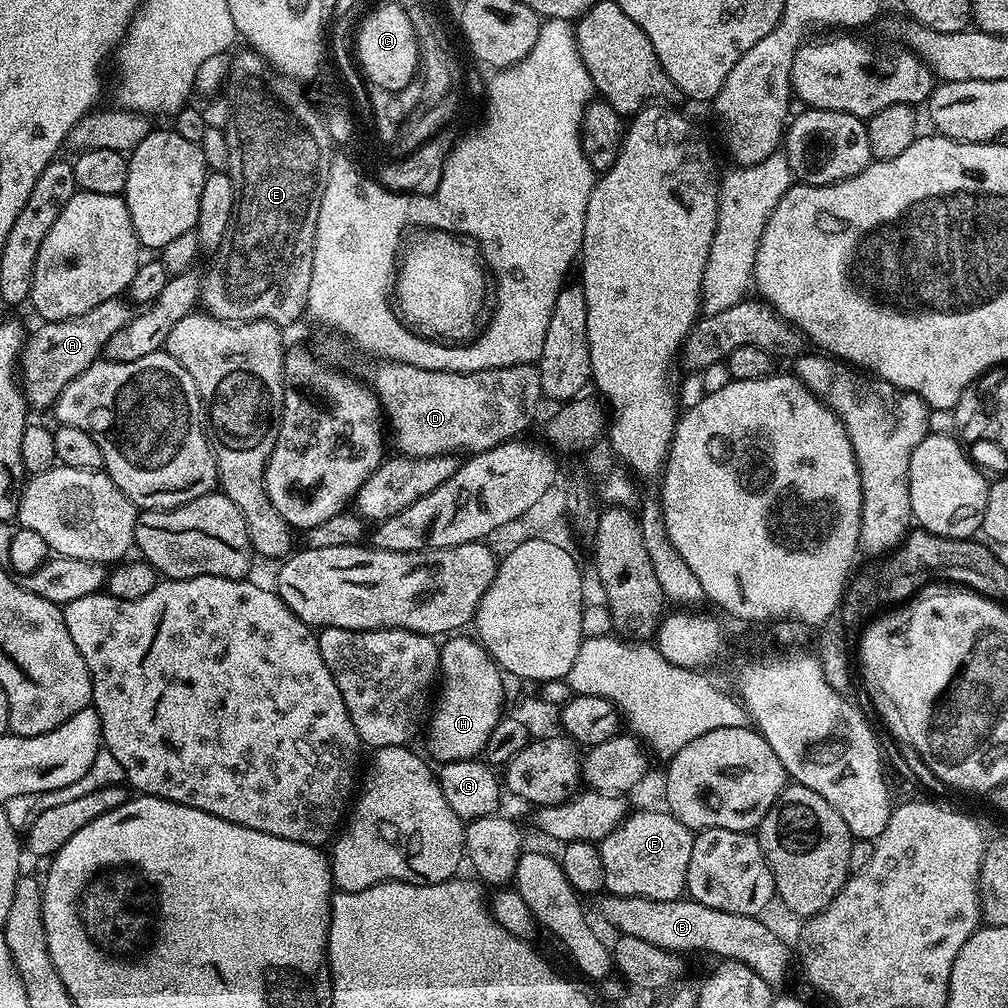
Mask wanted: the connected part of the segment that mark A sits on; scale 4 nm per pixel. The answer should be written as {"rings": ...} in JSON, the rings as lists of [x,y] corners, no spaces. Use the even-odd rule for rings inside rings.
{"rings":[[[117,298],[102,302],[94,306],[94,310],[86,310],[86,314],[69,320],[41,323],[41,328],[25,339],[18,357],[18,376],[22,381],[25,401],[31,407],[33,404],[36,408],[51,409],[63,388],[92,363],[101,359],[108,340],[114,338],[114,334],[122,330],[122,326],[126,326],[133,315],[133,309],[123,299]]]}

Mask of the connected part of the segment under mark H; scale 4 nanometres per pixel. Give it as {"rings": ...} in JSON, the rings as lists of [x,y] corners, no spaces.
{"rings":[[[464,634],[453,635],[451,638],[445,639],[448,641],[440,644],[440,670],[438,673],[440,697],[434,700],[434,707],[431,709],[430,719],[427,721],[427,724],[429,723],[429,753],[427,752],[427,755],[433,761],[436,759],[436,762],[440,764],[479,757],[486,746],[486,738],[490,738],[490,730],[494,730],[494,726],[502,718],[500,707],[504,704],[504,684],[500,681],[501,669],[478,639],[460,635]]]}

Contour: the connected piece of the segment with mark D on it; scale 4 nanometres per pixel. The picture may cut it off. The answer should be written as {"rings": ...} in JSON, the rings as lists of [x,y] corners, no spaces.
{"rings":[[[395,362],[381,365],[376,372],[374,391],[380,398],[391,429],[393,426],[396,430],[399,451],[413,458],[452,454],[457,451],[455,448],[465,448],[465,453],[475,454],[523,437],[523,432],[532,424],[532,411],[542,401],[540,369],[532,364],[515,364],[477,372],[435,372]]]}

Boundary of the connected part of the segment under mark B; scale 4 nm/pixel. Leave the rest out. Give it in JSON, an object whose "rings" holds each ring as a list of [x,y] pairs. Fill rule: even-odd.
{"rings":[[[604,894],[599,897],[600,900],[600,916],[612,928],[617,928],[616,932],[619,935],[634,935],[635,938],[640,938],[645,942],[650,942],[654,946],[662,947],[666,951],[672,951],[681,954],[689,954],[688,952],[713,952],[714,955],[720,956],[716,958],[723,958],[724,960],[736,960],[740,964],[750,966],[750,970],[754,970],[754,974],[758,974],[758,978],[762,978],[762,982],[773,986],[779,986],[788,976],[788,967],[794,964],[794,956],[788,953],[788,944],[776,932],[771,932],[766,925],[763,924],[763,919],[755,916],[743,916],[742,914],[730,914],[726,910],[714,910],[710,906],[702,906],[698,901],[691,898],[681,898],[678,900],[667,900],[666,902],[658,902],[650,898],[634,898],[633,896],[613,896],[611,894]]]}

